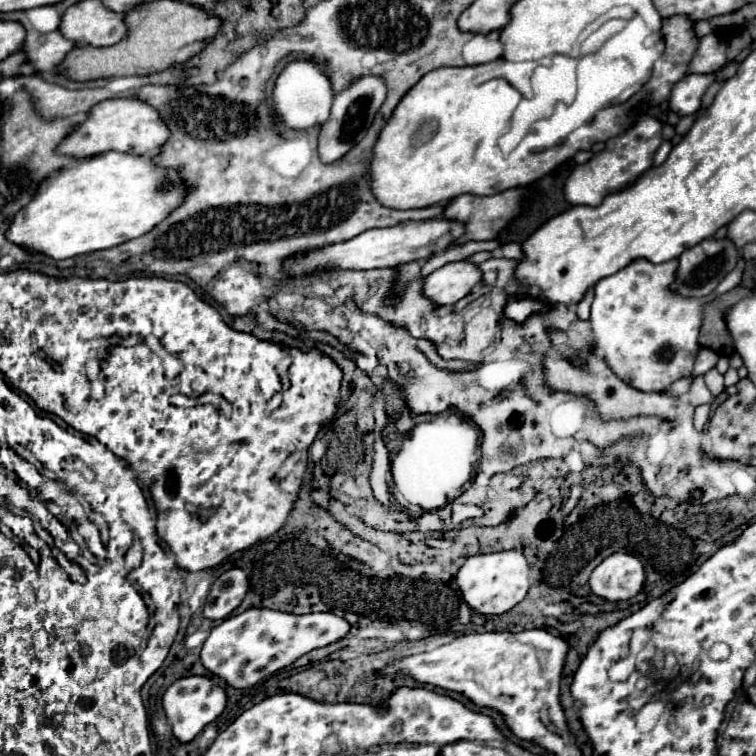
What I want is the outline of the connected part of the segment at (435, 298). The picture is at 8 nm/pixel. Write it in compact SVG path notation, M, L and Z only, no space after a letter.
M451 262L423 280L423 296L435 306L453 306L479 284L481 272L469 262Z

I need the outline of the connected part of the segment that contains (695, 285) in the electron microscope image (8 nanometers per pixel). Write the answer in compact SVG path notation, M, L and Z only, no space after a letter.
M707 238L707 240L699 242L699 246L693 246L691 250L685 250L679 256L679 266L677 266L673 282L669 284L669 290L683 298L703 298L703 296L711 294L719 286L719 282L735 268L737 254L739 254L737 248L727 238L723 238L723 240Z

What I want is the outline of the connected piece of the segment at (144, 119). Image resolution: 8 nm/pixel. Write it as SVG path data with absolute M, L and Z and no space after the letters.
M111 98L95 104L89 110L87 118L57 146L57 154L71 158L89 158L101 152L115 150L133 156L155 156L167 138L169 130L167 126L163 126L159 114L151 110L151 106L135 98Z

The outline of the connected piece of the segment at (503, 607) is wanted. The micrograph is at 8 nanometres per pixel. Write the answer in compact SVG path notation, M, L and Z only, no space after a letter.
M503 550L495 554L479 554L479 556L469 556L465 564L459 568L455 582L457 588L461 590L463 600L467 606L485 616L499 616L517 606L529 590L529 564L525 556L519 550Z

